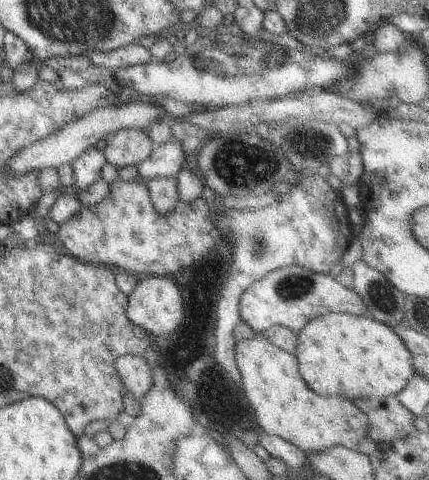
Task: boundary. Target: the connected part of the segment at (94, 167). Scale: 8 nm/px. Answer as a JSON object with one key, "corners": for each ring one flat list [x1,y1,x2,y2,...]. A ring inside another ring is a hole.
{"corners":[[90,147,80,158,73,162,74,184,80,192,86,192,94,182,101,178,101,172,106,166,107,160,102,150]]}

